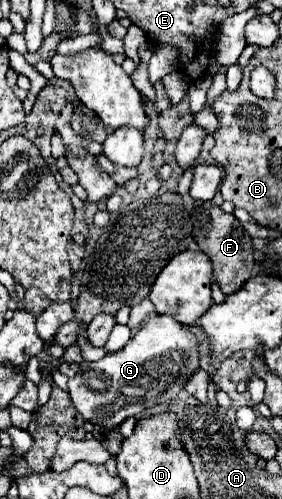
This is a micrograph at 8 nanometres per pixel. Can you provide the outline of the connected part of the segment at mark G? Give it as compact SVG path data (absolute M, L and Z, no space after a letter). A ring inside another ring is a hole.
M156 314L140 326L122 350L108 352L98 362L82 362L78 374L68 380L68 394L84 420L112 430L126 418L176 398L184 388L182 384L198 368L198 356L196 338L176 320Z

